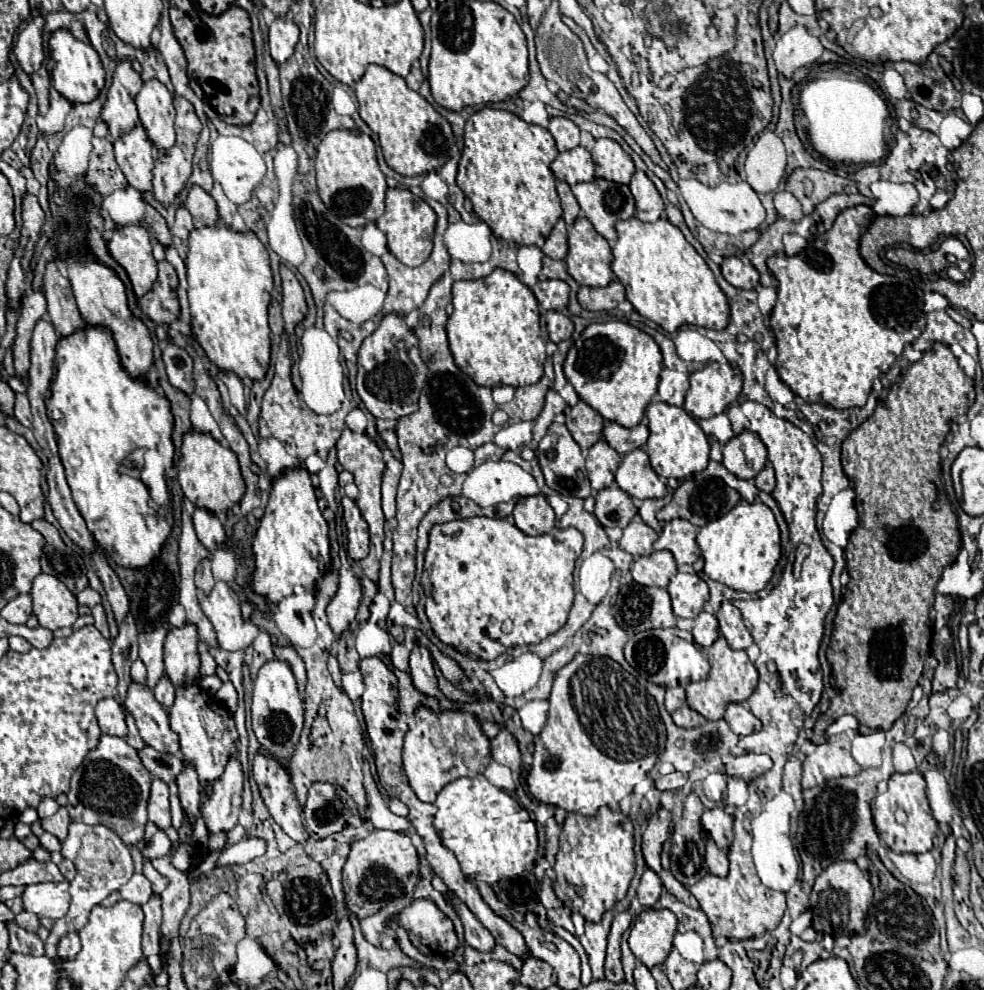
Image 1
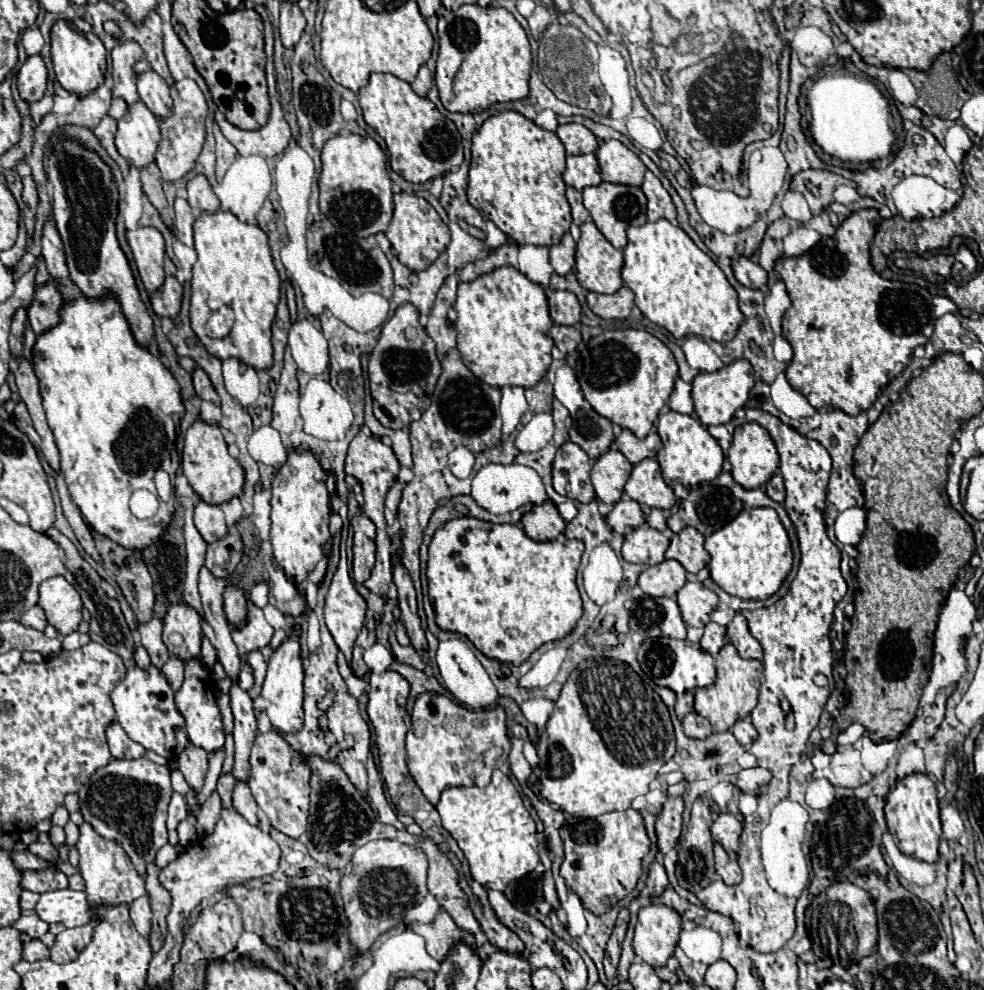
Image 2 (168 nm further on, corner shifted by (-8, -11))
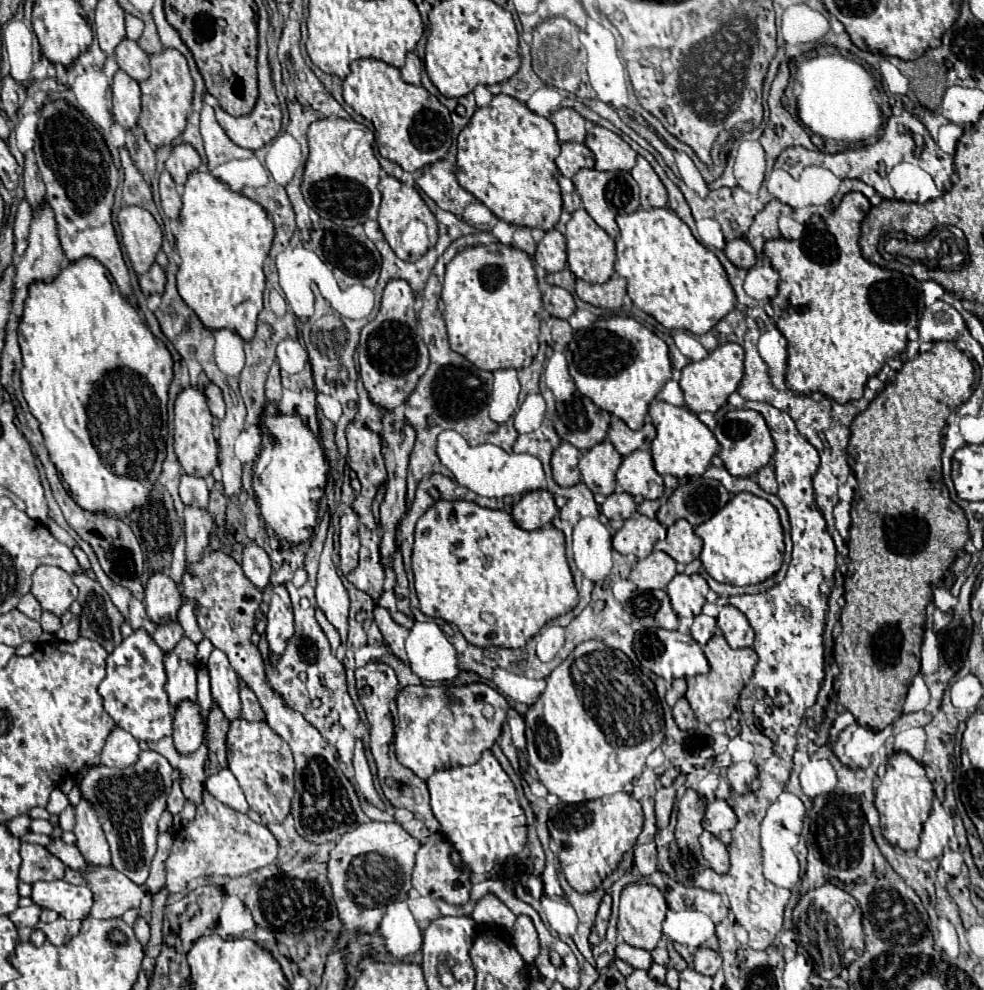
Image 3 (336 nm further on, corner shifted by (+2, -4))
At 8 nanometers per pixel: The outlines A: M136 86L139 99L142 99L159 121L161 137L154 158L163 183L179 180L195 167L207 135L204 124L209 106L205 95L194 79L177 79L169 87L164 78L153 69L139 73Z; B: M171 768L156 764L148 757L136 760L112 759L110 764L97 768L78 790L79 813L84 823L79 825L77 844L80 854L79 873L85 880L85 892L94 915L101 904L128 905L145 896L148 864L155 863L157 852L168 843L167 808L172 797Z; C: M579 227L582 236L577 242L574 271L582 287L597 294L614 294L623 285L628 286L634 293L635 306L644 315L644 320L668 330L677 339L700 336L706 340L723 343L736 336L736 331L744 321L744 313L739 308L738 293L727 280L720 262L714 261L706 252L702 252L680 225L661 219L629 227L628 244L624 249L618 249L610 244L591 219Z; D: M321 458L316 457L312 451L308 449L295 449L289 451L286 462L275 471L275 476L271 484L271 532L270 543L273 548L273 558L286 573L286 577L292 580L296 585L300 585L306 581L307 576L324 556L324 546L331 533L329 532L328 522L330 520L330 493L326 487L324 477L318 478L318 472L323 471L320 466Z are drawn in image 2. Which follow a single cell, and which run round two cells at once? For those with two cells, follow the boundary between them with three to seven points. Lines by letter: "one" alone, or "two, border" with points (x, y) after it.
A: two, border (170, 87), (169, 95), (172, 106), (169, 113), (159, 121)
B: two, border (85, 821), (106, 839), (115, 841), (131, 861), (135, 870), (144, 879)
C: two, border (623, 249), (623, 265), (620, 273), (623, 284)
D: one

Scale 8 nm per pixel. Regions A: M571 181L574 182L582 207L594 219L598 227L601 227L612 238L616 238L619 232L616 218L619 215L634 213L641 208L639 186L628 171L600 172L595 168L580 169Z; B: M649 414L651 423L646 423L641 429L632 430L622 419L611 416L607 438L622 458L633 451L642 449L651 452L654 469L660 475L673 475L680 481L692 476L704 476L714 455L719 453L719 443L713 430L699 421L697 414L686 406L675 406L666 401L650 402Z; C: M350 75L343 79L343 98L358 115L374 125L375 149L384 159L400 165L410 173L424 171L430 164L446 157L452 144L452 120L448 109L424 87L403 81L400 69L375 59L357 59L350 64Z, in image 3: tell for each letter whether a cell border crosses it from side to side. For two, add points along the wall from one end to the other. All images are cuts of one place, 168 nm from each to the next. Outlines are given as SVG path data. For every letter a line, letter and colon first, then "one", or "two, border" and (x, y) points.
A: one
B: two, border (651, 422), (655, 429), (655, 436), (650, 443), (650, 450)
C: one

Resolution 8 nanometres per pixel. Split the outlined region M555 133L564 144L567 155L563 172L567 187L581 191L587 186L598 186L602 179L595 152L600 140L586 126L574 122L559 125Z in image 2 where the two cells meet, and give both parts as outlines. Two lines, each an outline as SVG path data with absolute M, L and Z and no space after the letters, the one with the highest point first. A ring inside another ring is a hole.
M570 122L558 126L555 133L565 146L566 155L595 153L599 139L583 124Z
M595 153L567 155L563 180L567 187L584 190L587 186L598 186L602 182L600 165Z

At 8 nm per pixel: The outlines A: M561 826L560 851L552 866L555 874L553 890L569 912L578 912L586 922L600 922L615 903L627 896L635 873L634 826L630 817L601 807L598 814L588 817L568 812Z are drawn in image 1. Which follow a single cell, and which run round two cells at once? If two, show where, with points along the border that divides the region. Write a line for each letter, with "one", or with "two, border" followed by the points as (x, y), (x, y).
A: one

